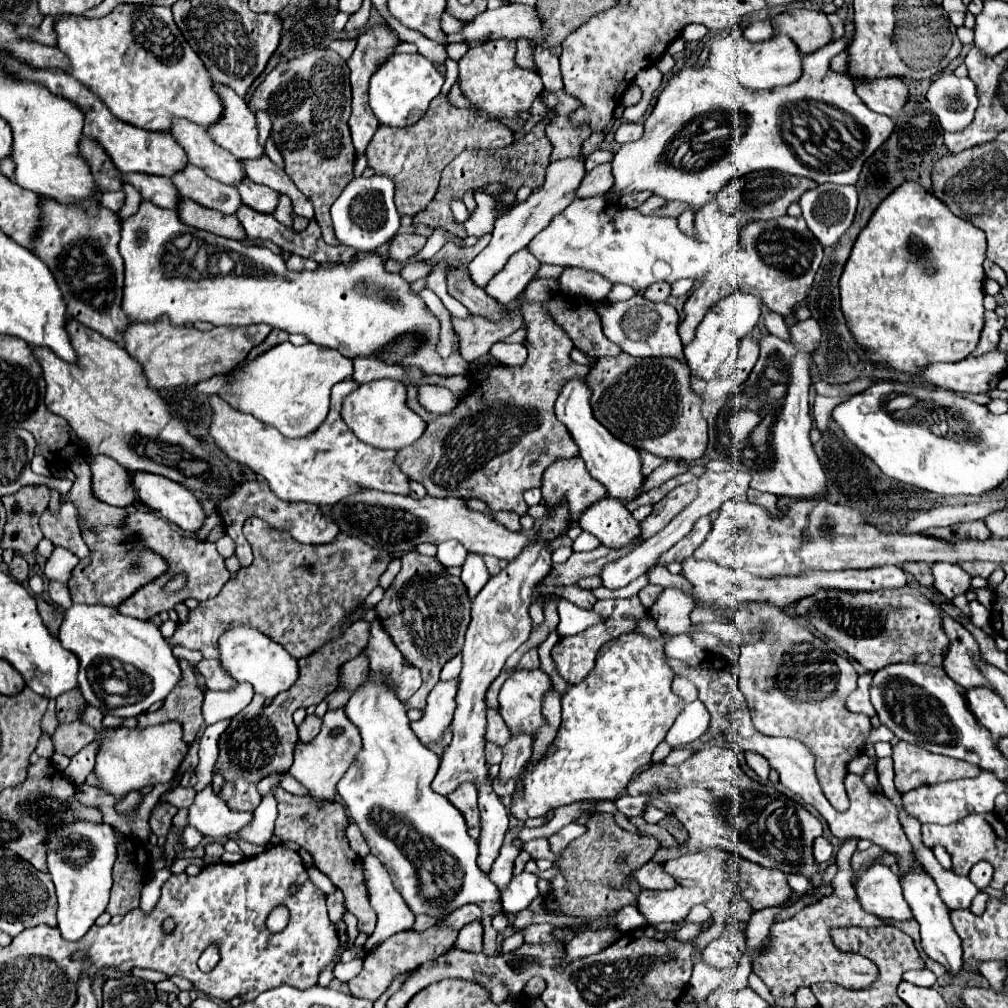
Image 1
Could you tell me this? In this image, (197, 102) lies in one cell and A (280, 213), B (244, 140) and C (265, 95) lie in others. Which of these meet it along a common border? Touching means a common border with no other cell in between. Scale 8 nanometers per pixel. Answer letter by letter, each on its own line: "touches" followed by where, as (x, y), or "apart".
A: apart
B: touches (220, 103)
C: apart

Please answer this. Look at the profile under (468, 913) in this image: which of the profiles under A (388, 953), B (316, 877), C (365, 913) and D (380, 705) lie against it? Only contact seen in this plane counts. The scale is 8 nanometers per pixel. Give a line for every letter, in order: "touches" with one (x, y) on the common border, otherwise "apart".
A: touches (446, 927)
B: apart
C: apart
D: touches (459, 907)

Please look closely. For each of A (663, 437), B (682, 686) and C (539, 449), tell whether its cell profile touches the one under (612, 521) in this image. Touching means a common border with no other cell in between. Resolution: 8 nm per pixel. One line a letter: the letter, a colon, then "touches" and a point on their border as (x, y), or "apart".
A: apart
B: apart
C: apart

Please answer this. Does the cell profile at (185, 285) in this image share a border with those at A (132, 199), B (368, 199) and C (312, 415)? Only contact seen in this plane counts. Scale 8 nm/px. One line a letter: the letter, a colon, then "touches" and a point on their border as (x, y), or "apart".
A: touches (133, 214)
B: touches (365, 254)
C: touches (331, 348)

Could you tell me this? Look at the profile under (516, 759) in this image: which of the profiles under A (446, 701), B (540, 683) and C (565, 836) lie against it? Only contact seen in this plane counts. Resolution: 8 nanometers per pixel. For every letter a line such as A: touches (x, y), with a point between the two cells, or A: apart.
A: apart
B: touches (522, 733)
C: apart

